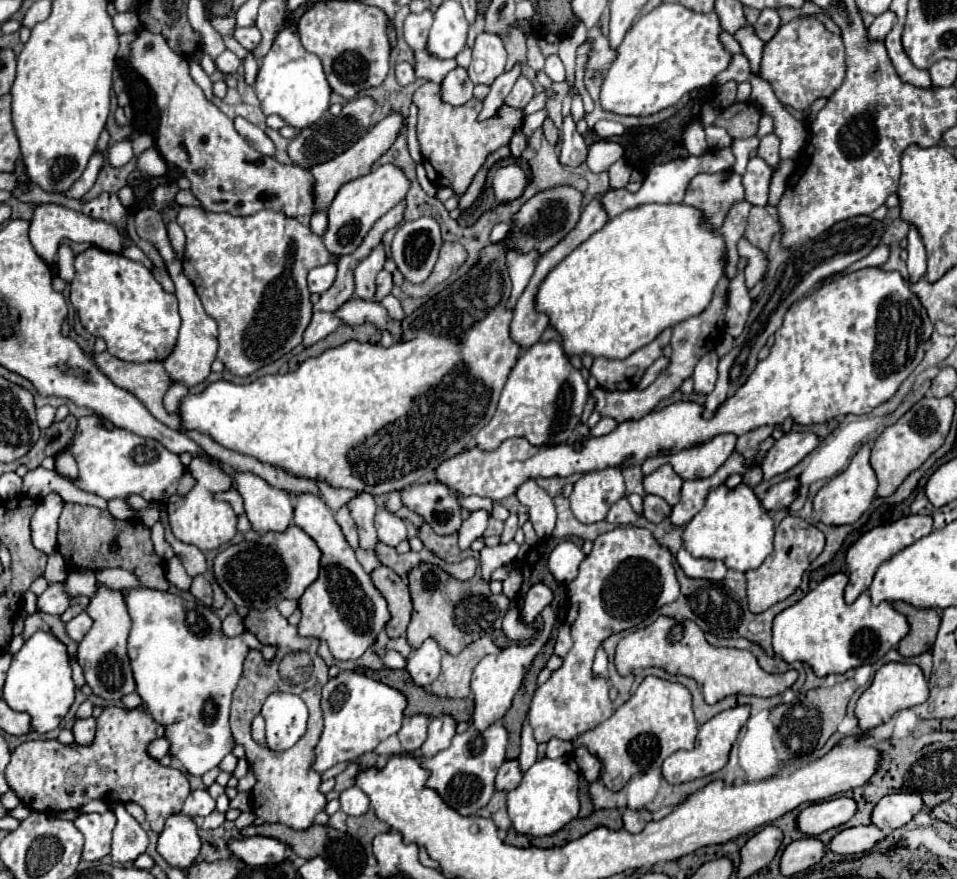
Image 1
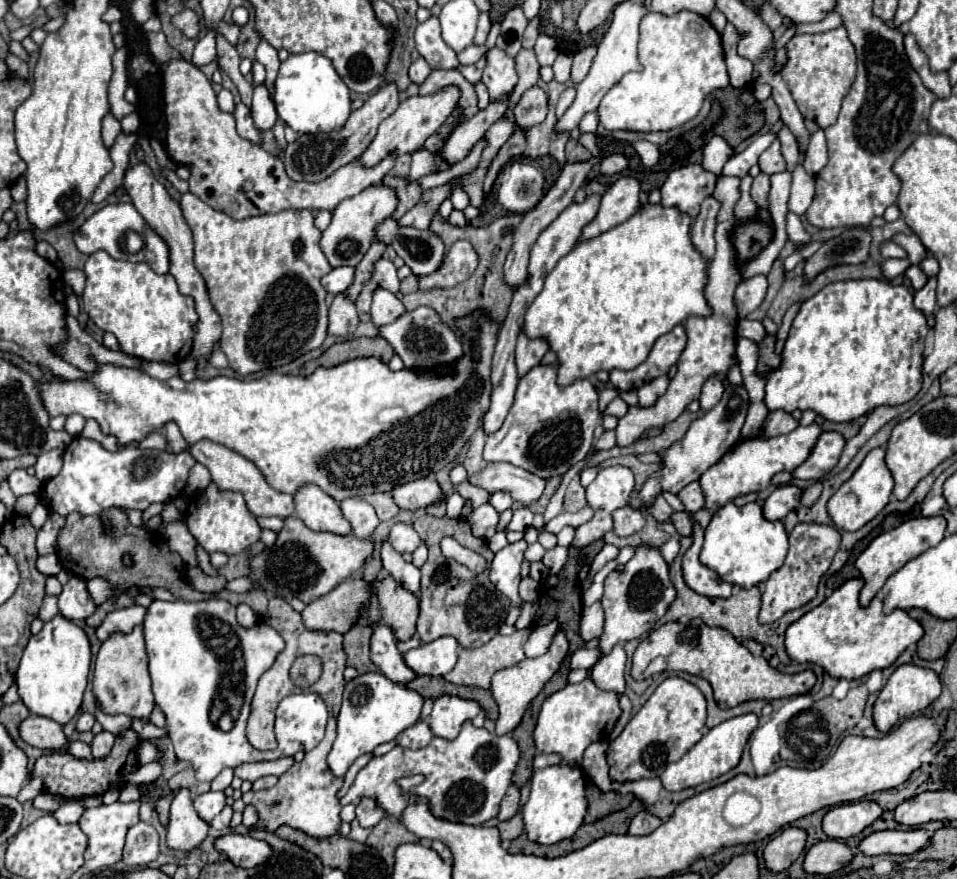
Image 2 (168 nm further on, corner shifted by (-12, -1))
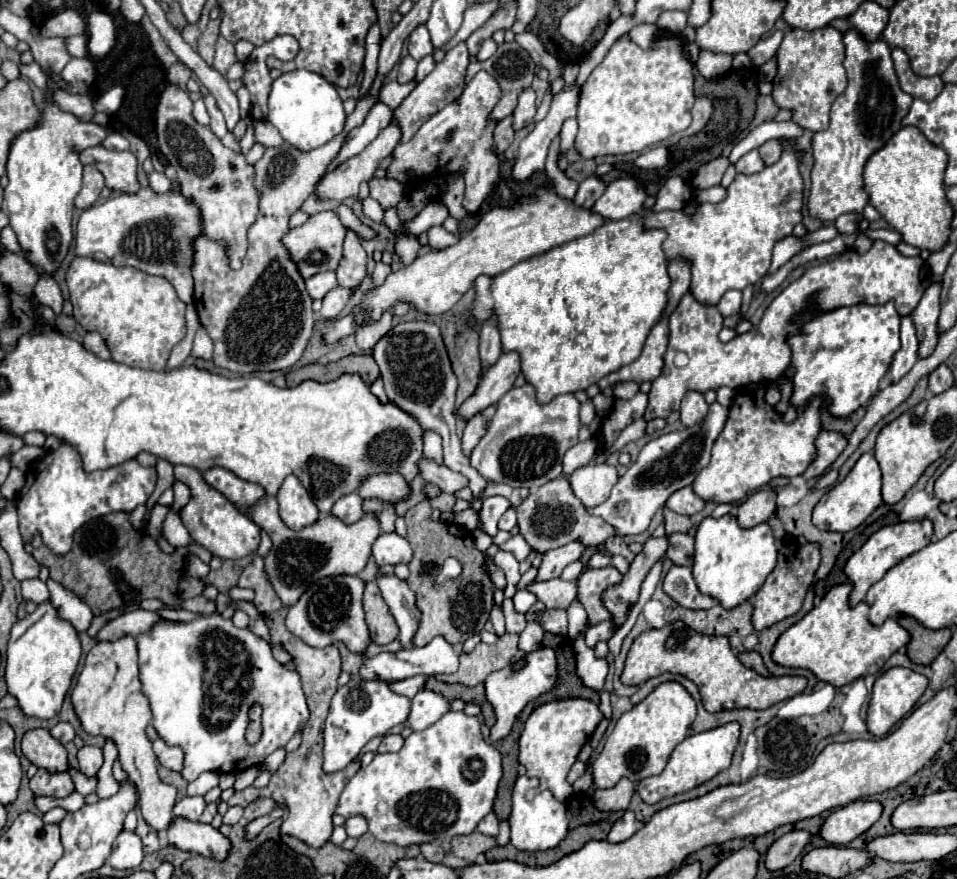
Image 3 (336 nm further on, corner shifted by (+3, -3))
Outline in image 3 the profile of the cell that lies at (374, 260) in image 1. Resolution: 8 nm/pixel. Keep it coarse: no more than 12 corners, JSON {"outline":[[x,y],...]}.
{"outline":[[392,314],[360,326],[356,344],[370,354],[374,344],[392,328]]}

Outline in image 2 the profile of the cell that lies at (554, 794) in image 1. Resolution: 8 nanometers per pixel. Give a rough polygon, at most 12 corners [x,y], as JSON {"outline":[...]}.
{"outline":[[583,770],[533,772],[523,806],[537,844],[567,840],[587,812]]}

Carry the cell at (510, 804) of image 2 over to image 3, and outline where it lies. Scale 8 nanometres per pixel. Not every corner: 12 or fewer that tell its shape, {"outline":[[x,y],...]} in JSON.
{"outline":[[488,814],[476,828],[486,836],[498,836],[498,818]]}

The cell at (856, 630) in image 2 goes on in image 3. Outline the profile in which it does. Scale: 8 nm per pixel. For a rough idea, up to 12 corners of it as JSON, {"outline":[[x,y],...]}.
{"outline":[[850,582],[782,632],[780,666],[836,688],[908,644],[892,618],[848,606]]}

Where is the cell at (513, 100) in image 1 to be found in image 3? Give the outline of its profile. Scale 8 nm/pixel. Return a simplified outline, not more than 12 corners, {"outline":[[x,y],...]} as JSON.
{"outline":[[532,88],[518,96],[514,130],[526,128],[536,114],[536,92]]}

